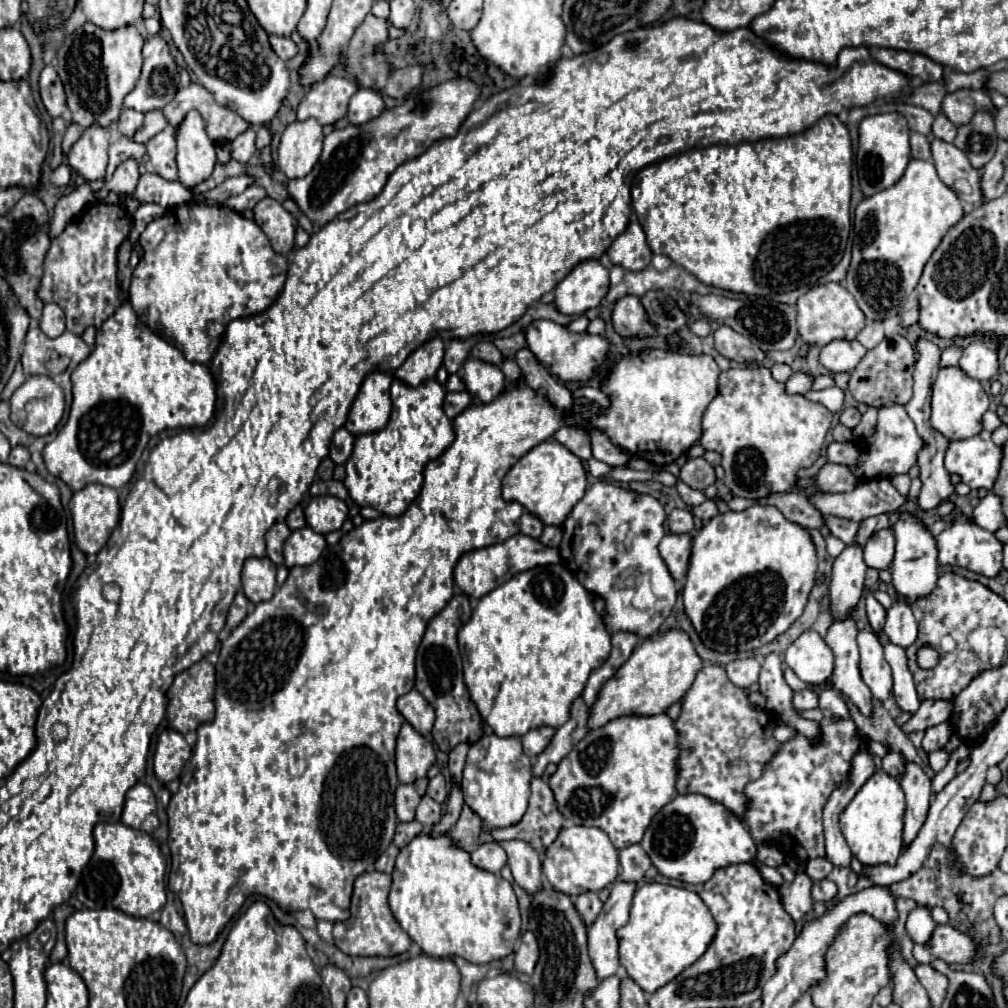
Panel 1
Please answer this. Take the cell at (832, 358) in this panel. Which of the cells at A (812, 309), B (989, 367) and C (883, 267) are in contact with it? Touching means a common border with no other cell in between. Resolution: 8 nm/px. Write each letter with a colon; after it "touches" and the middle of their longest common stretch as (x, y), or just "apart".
A: touches (838, 338)
B: apart
C: apart

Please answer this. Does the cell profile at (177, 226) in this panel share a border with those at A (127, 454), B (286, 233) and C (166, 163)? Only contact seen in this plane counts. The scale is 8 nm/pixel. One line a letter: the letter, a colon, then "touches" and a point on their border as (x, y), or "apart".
A: touches (180, 350)
B: touches (269, 240)
C: apart

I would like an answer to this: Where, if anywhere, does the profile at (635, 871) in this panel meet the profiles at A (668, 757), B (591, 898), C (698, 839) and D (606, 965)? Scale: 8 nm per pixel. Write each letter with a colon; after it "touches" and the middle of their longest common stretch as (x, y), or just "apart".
A: touches (628, 845)
B: apart
C: touches (646, 853)
D: touches (628, 881)

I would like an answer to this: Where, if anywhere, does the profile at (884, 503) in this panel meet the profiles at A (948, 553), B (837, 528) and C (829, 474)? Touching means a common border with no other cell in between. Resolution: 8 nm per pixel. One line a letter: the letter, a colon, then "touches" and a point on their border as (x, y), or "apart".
A: apart
B: touches (842, 517)
C: touches (839, 492)

